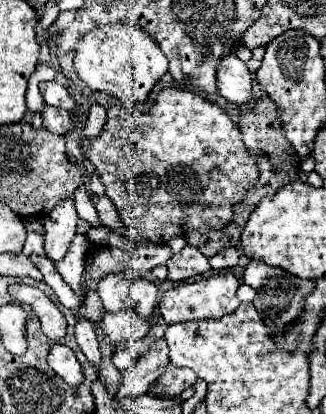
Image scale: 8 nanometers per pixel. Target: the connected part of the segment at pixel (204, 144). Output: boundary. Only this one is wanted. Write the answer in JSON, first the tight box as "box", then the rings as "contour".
{"box":[87,88,259,244],"contour":[[[179,88],[161,90],[147,114],[129,114],[129,106],[109,108],[103,132],[87,146],[87,160],[101,174],[105,196],[117,206],[121,220],[155,244],[165,244],[173,236],[185,234],[185,228],[209,232],[233,222],[233,206],[243,202],[245,192],[259,180],[259,164],[243,144],[241,132],[227,112],[195,92]]]}

